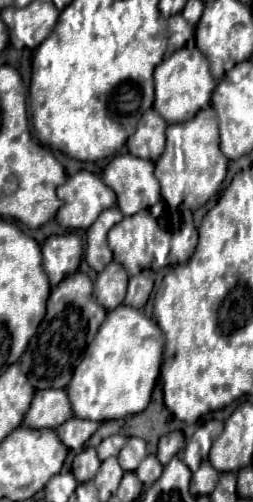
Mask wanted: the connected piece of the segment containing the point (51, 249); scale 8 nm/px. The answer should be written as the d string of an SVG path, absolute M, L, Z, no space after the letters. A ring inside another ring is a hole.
M75 234L49 236L43 244L43 268L51 286L57 286L65 276L75 274L83 256L81 238Z

